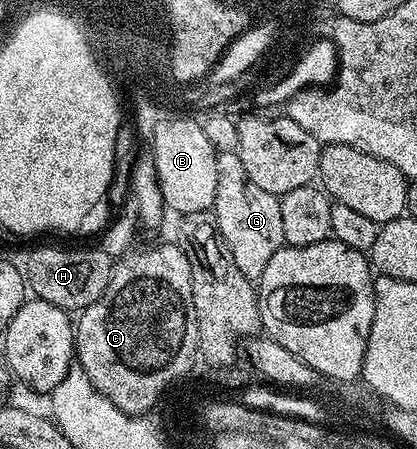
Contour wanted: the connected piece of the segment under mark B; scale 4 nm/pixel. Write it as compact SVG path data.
M179 120L157 126L153 143L156 178L164 205L172 212L206 212L214 209L217 194L217 153L205 138L199 122Z

